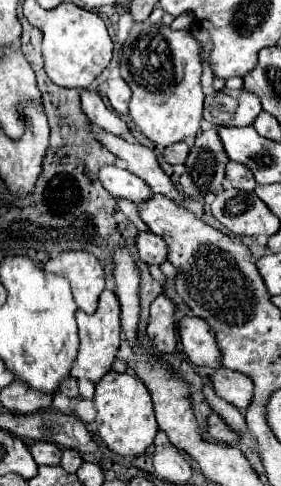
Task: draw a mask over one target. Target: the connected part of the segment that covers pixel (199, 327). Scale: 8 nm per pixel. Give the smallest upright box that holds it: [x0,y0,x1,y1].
[179,317,221,367]

